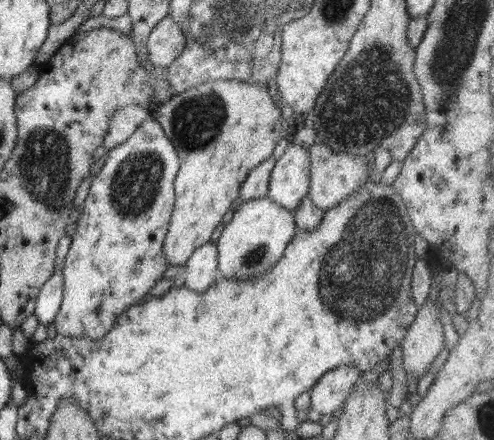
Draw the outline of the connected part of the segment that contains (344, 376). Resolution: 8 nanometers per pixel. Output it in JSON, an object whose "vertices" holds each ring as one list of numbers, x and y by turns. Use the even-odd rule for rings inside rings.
{"vertices":[[351,365,334,367,309,390,311,408,322,415,334,414,343,407,362,373]]}

